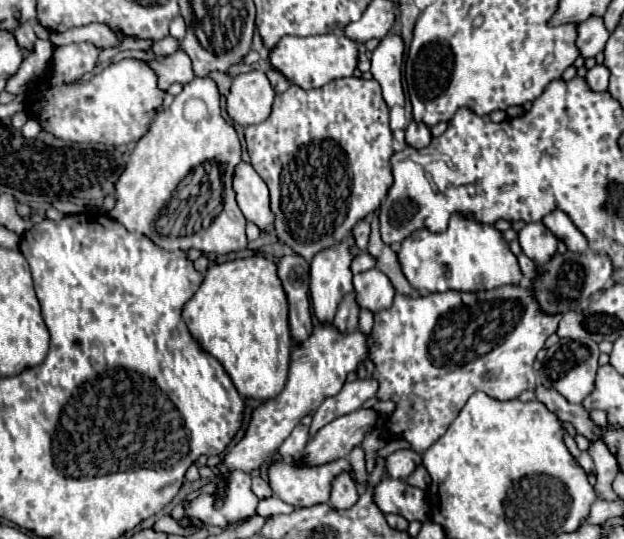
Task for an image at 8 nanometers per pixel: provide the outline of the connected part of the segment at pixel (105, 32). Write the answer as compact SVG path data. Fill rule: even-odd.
M87 24L63 34L51 34L51 42L55 46L63 46L71 42L91 42L101 50L105 50L105 48L119 48L121 36L115 34L107 24Z

